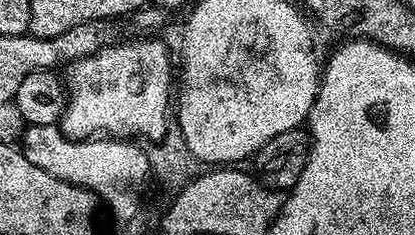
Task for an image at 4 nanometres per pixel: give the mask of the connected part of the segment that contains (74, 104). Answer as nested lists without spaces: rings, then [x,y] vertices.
[[[141,35],[138,38],[138,41],[121,41],[118,45],[102,44],[90,57],[80,57],[64,66],[63,84],[67,100],[59,126],[66,136],[77,141],[102,135],[124,139],[146,137],[146,142],[156,143],[168,132],[171,126],[171,90],[175,85],[175,69],[169,66],[169,49],[163,42],[156,41],[156,36]]]

